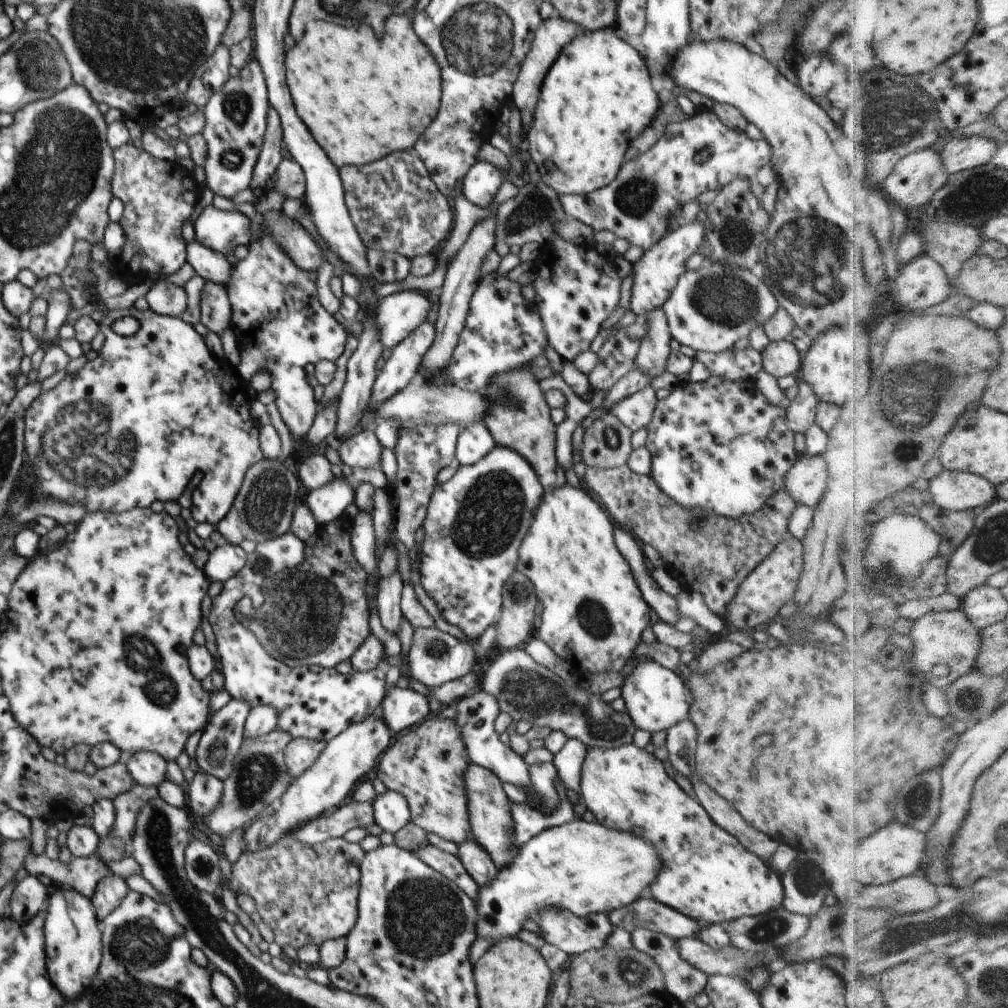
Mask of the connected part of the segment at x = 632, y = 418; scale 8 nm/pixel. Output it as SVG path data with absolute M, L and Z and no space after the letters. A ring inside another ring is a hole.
M648 385L636 394L617 402L608 412L634 432L650 424L657 402L656 391Z

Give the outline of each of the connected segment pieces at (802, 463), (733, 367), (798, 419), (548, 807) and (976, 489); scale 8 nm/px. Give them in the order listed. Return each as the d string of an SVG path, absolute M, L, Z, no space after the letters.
M799 454L785 476L783 488L796 504L814 510L827 487L828 469L821 455Z
M730 348L722 352L695 352L693 360L701 362L712 375L718 375L732 381L752 380L748 367L753 366L753 361L747 353L747 348L737 350Z
M798 380L798 388L799 393L796 398L791 400L786 407L787 425L795 433L804 434L815 424L817 406L820 400L808 383Z
M553 761L535 763L529 766L529 773L536 792L543 800L542 807L536 810L542 812L544 816L549 816L560 802L553 784L558 777L556 767Z
M945 471L930 482L930 493L942 507L967 511L989 506L998 500L999 487L985 476L968 471Z

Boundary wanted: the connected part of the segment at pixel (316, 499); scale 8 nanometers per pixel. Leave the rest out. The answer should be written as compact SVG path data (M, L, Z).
M345 476L334 478L332 482L310 491L304 504L314 515L318 526L327 525L345 513L355 500L355 491Z

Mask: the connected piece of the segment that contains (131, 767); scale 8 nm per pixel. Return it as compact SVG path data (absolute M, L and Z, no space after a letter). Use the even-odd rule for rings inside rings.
M140 751L125 757L124 760L134 783L156 789L159 784L167 780L166 764L168 761L158 753Z

